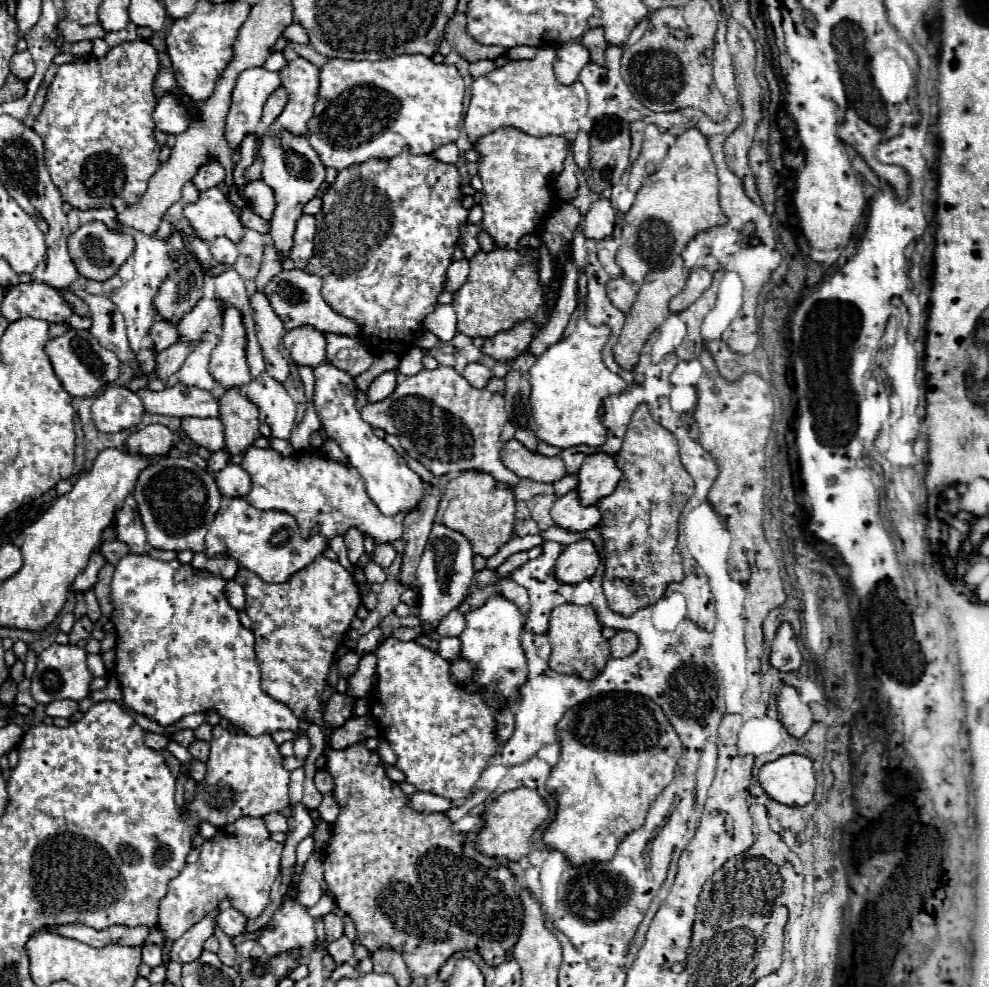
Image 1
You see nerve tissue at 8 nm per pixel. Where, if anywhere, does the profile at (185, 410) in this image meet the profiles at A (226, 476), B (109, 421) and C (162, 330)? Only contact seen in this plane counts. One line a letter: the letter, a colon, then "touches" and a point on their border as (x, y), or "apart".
A: apart
B: touches (141, 401)
C: apart

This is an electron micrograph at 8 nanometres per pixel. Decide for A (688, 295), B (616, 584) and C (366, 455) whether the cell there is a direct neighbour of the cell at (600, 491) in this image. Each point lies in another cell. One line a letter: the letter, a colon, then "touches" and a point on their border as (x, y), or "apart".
A: apart
B: touches (617, 482)
C: apart

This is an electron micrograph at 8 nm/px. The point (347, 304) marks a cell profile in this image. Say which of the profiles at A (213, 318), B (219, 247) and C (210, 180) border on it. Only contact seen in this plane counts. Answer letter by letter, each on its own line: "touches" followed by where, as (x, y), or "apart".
A: apart
B: apart
C: apart

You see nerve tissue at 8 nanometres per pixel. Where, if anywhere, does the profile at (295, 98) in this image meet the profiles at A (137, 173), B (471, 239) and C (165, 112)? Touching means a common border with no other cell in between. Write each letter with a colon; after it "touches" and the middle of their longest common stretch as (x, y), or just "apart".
A: apart
B: apart
C: apart

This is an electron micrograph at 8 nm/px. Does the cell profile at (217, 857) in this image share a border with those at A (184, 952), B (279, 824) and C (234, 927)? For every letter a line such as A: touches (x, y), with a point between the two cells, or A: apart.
A: touches (195, 923)
B: touches (265, 825)
C: touches (241, 912)

